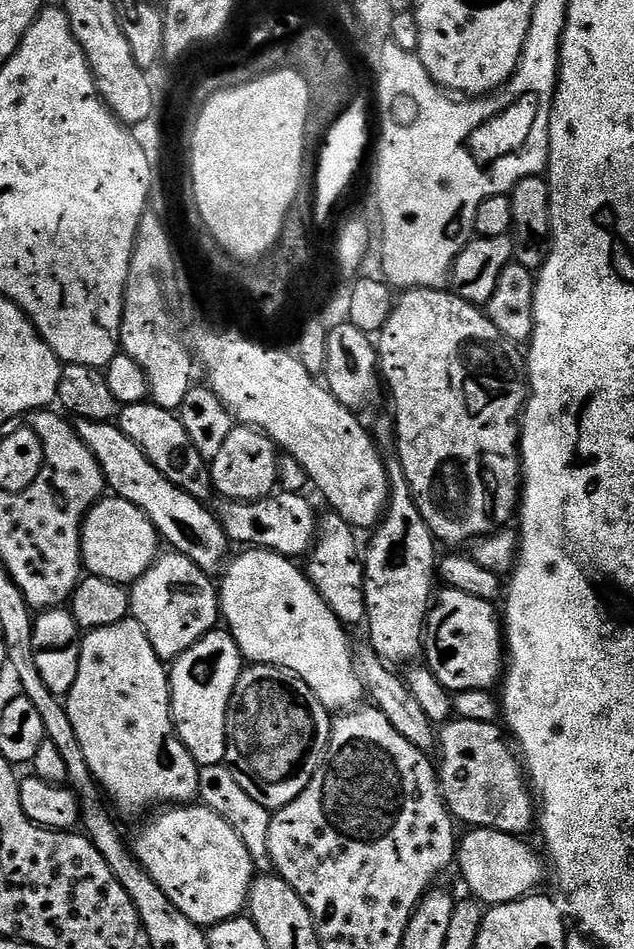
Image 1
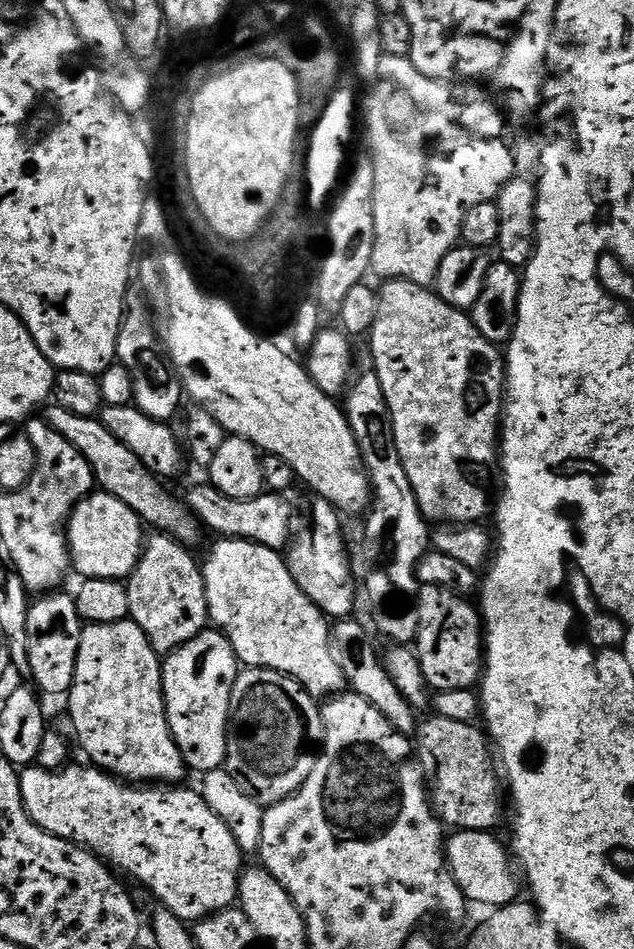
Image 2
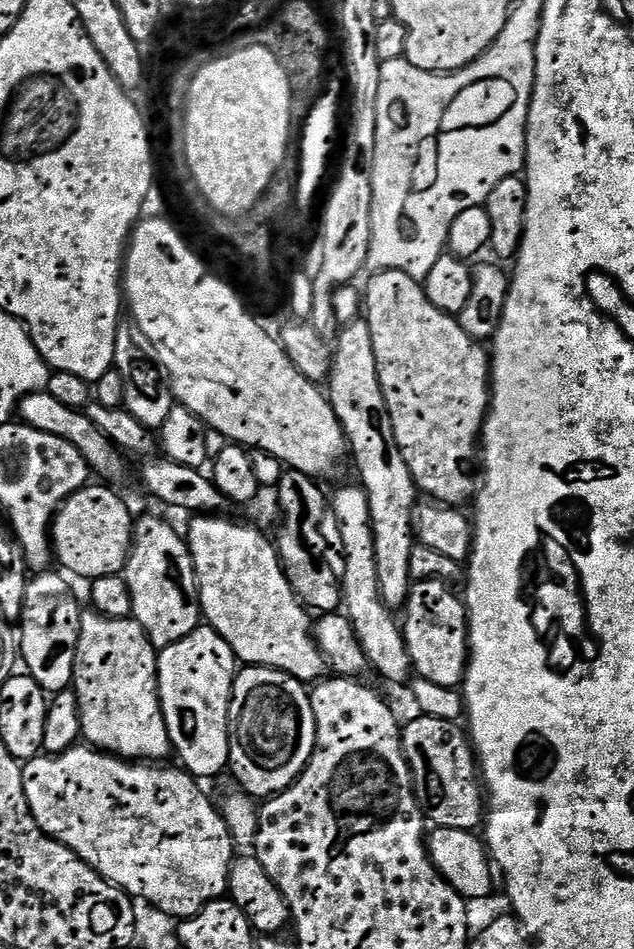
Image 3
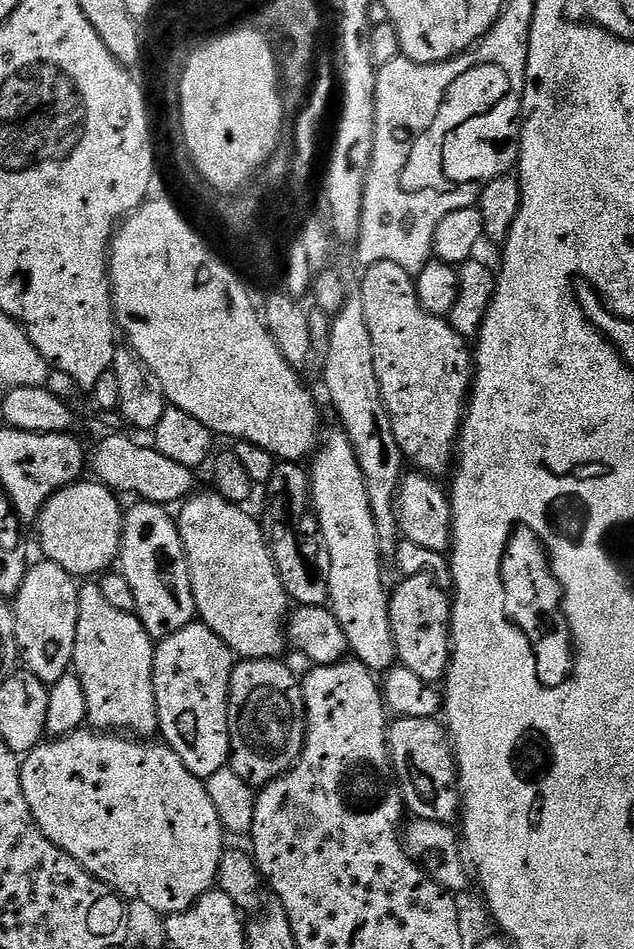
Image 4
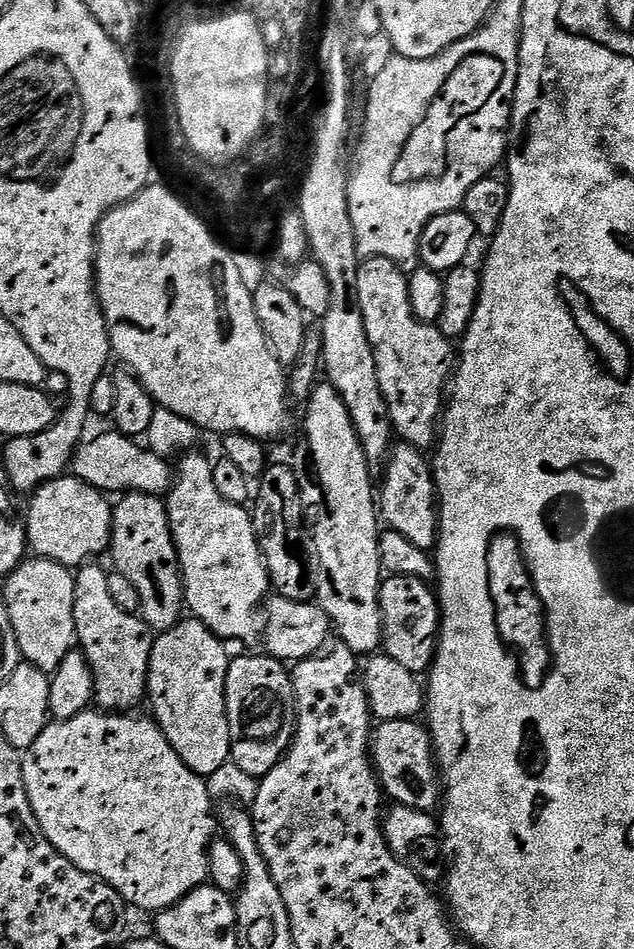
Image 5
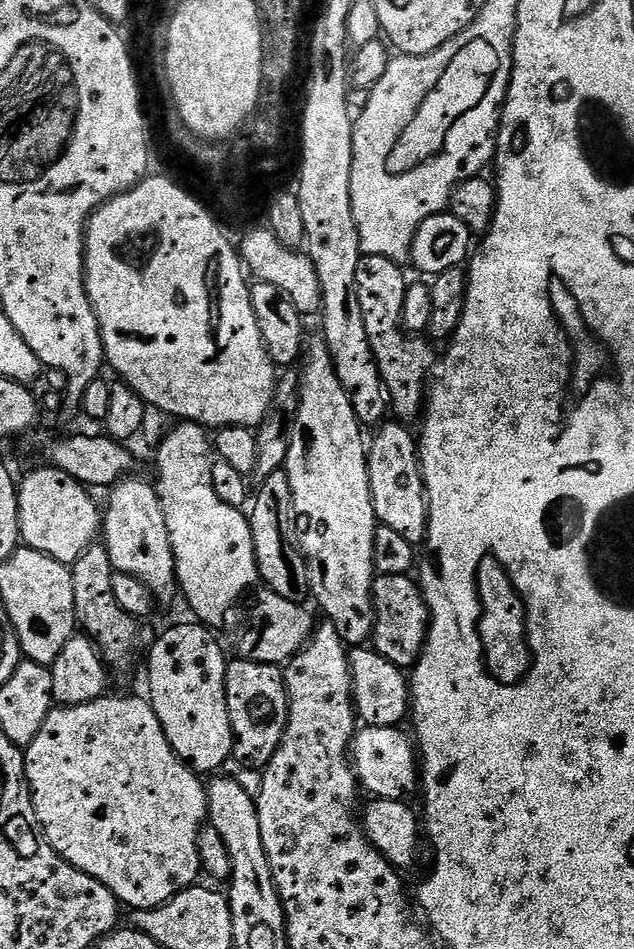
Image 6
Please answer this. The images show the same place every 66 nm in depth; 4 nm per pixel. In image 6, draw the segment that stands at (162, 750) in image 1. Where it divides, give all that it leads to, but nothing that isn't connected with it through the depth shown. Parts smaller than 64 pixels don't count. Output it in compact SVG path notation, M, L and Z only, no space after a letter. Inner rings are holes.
M103 543L91 544L86 551L71 565L72 581L74 582L74 602L76 603L76 618L79 627L94 641L100 649L104 663L109 669L128 672L136 664L140 651L145 651L150 636L144 633L144 628L137 617L126 614L122 606L114 598L113 567L110 554Z

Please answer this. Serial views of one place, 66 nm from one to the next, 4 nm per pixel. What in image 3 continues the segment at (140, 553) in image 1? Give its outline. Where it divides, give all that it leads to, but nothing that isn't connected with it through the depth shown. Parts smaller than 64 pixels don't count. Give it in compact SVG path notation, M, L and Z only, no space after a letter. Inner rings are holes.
M108 486L79 488L58 508L51 523L50 539L55 559L65 573L73 572L85 582L107 576L118 576L128 565L128 554L132 550L134 515L124 505L119 491Z

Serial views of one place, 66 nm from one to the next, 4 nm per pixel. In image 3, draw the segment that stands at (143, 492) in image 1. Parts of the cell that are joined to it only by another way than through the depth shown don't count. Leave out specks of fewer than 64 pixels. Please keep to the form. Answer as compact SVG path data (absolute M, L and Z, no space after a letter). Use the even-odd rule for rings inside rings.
M45 390L30 394L26 399L21 400L18 416L23 423L32 428L42 430L46 434L54 434L73 444L81 452L81 456L88 463L89 469L95 475L97 472L104 479L101 481L112 486L120 486L116 484L122 483L127 478L128 464L124 461L125 453L113 444L111 438L102 429L99 429L81 409L62 406L62 402L58 402L58 398L54 398Z

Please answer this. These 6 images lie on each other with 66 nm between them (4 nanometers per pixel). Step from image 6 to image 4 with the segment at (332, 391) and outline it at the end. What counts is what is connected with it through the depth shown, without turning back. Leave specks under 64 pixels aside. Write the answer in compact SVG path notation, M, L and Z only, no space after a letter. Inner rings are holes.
M336 430L327 440L328 437L319 445L318 451L310 460L310 504L313 513L318 514L320 530L328 546L330 566L326 571L329 605L345 632L349 651L355 659L362 661L374 674L384 674L397 663L396 644L393 642L393 630L390 626L390 596L382 580L382 553L373 512L370 510L370 498L366 494L364 475L348 437L343 431Z

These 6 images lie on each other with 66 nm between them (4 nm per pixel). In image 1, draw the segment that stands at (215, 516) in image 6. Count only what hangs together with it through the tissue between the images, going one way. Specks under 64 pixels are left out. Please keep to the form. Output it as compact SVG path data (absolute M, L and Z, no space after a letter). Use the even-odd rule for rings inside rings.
M249 547L241 552L244 552L241 556L233 555L227 561L219 577L221 580L218 580L220 614L227 631L231 632L240 648L240 655L252 664L274 664L286 672L293 672L298 679L306 682L306 686L310 686L324 708L351 710L357 707L366 693L352 661L352 644L344 633L347 632L345 625L308 580L307 571L301 565L299 568L296 565L299 563L289 557L267 552L264 548Z

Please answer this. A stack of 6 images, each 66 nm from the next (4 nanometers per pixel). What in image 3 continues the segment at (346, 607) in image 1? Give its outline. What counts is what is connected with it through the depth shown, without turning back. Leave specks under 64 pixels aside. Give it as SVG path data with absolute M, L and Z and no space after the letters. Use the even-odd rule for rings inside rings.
M286 470L280 475L280 483L274 491L279 500L279 515L284 515L280 524L280 537L274 543L280 554L280 564L286 578L300 599L301 604L317 613L335 613L344 599L341 588L342 552L337 533L337 523L330 511L326 492L319 488L311 476Z

